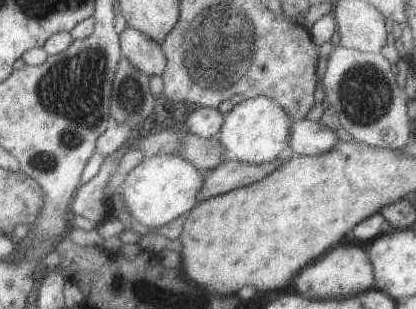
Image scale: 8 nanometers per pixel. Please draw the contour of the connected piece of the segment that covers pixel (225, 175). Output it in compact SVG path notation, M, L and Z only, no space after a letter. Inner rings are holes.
M289 150L273 161L260 164L248 164L235 159L227 159L214 170L204 173L203 187L198 201L261 181L290 160L292 155L295 153Z

